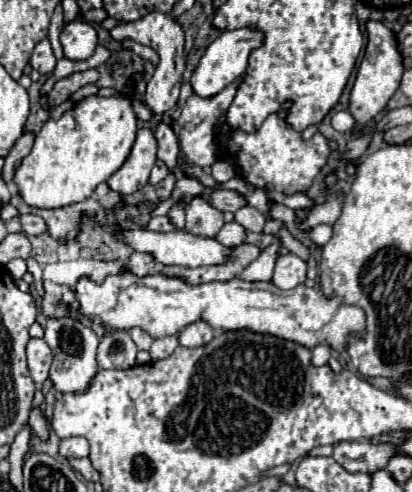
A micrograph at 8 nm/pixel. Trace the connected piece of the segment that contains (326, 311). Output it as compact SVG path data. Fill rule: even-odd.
M121 267L117 273L105 277L103 283L95 283L89 277L81 277L73 291L75 291L75 299L77 299L77 313L83 315L85 319L89 319L89 321L99 319L111 331L125 331L125 329L129 331L133 327L139 327L145 333L149 333L153 339L177 335L187 325L199 321L199 319L209 323L213 329L221 329L223 333L253 331L253 333L287 339L287 341L299 343L307 349L315 349L317 345L323 343L323 345L335 349L337 353L347 351L351 335L355 335L357 339L365 339L365 335L367 335L367 329L365 329L367 317L361 307L347 305L347 303L343 303L343 299L339 295L327 297L321 289L309 289L305 285L297 285L295 289L281 291L271 281L245 281L241 277L235 277L231 281L209 281L209 283L191 285L187 279L183 279L179 275L153 273L153 275L137 277L127 267Z

